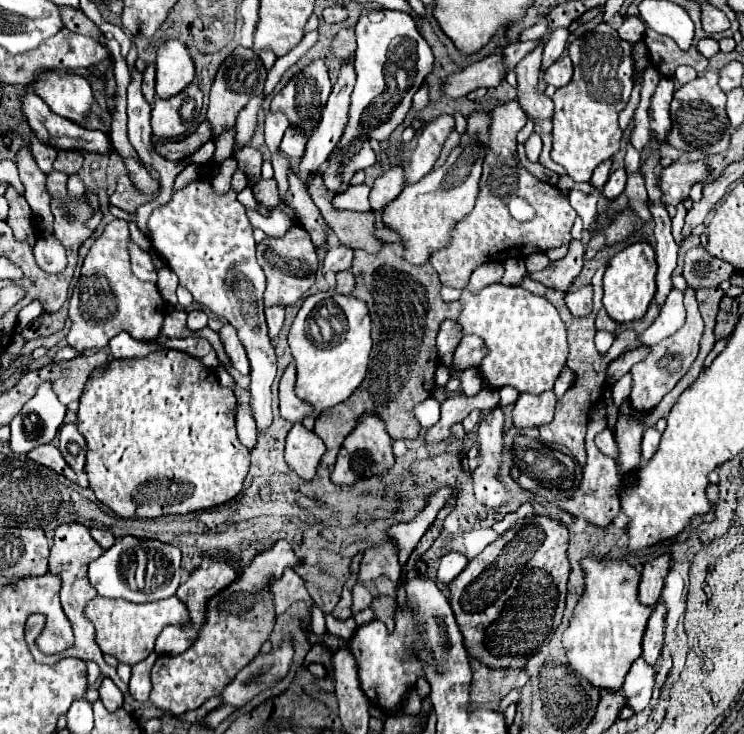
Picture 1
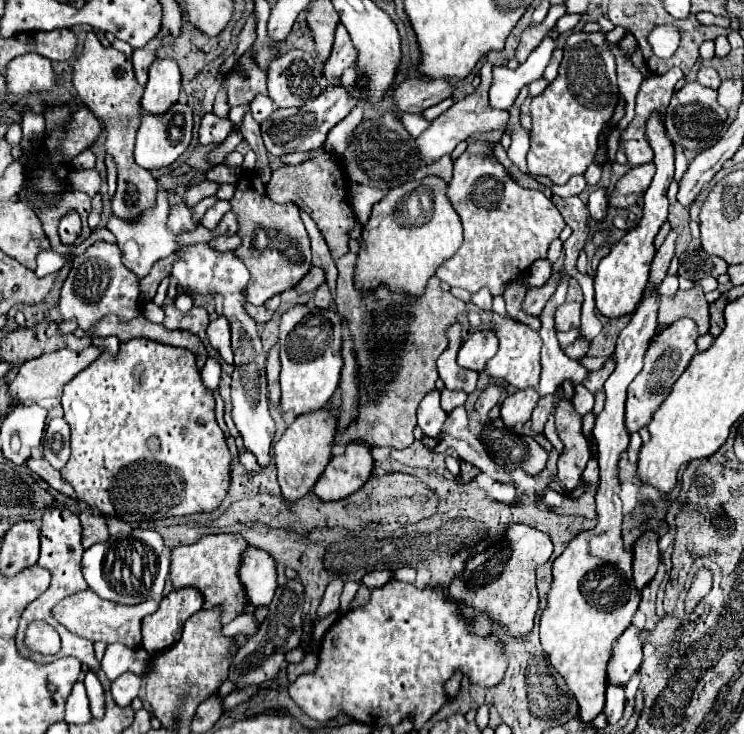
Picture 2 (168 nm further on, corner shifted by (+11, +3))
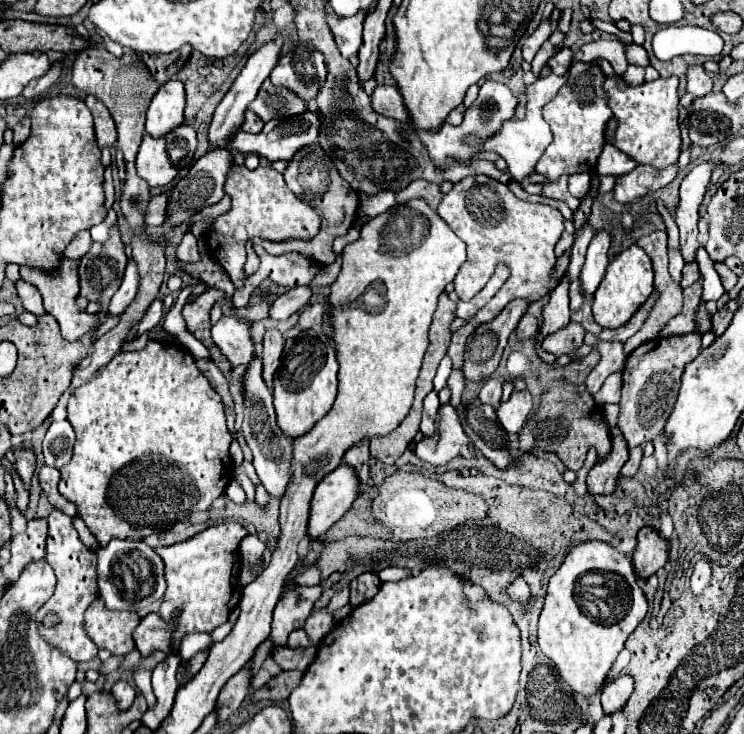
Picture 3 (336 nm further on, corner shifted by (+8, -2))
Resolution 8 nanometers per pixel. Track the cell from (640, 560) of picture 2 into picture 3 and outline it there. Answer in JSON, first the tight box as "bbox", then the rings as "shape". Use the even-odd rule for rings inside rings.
{"bbox":[633,526,669,578],"shape":[[[645,526],[639,530],[637,534],[637,550],[633,554],[633,564],[635,564],[635,572],[641,574],[643,578],[649,578],[651,574],[655,574],[659,568],[663,568],[669,560],[669,542],[661,538],[661,534],[651,528]]]}

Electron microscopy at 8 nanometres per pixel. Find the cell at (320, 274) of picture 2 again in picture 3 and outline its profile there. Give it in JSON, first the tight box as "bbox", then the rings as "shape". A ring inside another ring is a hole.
{"bbox":[269,286,313,320],"shape":[[[307,286],[289,288],[283,296],[279,296],[275,300],[275,304],[271,304],[269,318],[273,318],[273,320],[287,320],[291,314],[299,312],[299,308],[303,308],[309,302],[311,294],[313,292]]]}

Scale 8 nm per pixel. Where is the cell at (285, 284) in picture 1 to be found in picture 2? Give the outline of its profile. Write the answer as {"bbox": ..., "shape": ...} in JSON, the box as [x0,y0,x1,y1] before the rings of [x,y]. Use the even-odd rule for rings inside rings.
{"bbox":[230,171,310,305],"shape":[[[256,171],[242,173],[236,183],[236,193],[230,199],[232,211],[240,223],[242,245],[236,253],[244,259],[250,271],[248,301],[252,305],[264,305],[270,297],[280,295],[286,289],[296,287],[296,283],[310,271],[310,239],[300,219],[300,209],[294,203],[278,205],[268,199],[266,187]],[[278,241],[282,241],[278,245]]]}

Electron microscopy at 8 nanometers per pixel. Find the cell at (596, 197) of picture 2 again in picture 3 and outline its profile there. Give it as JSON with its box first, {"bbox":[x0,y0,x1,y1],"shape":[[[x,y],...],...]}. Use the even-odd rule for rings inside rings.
{"bbox":[579,232,609,300],"shape":[[[597,232],[587,248],[587,258],[585,258],[585,264],[579,274],[581,292],[583,292],[585,300],[589,300],[595,294],[599,282],[605,276],[605,270],[609,266],[607,250],[609,250],[609,232]]]}

